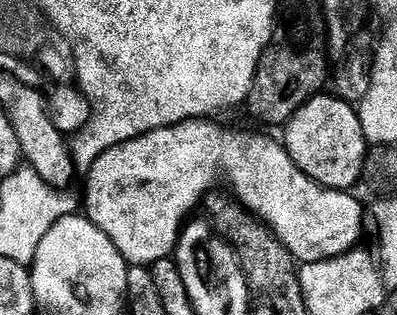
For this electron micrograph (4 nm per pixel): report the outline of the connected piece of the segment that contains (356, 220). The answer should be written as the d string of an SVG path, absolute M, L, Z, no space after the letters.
M191 119L173 127L154 129L122 145L114 145L114 149L106 149L106 153L102 153L102 157L87 168L84 203L82 199L86 217L96 223L98 229L110 237L110 241L114 241L118 253L122 253L129 265L148 267L175 252L182 226L189 218L187 215L195 209L196 202L207 193L208 186L222 169L232 181L235 198L272 228L297 264L339 259L359 244L356 242L364 235L364 207L352 193L330 191L318 186L313 179L300 172L298 165L294 165L277 140L275 143L272 139L250 139L236 133L224 133L218 124L212 122L216 121Z

